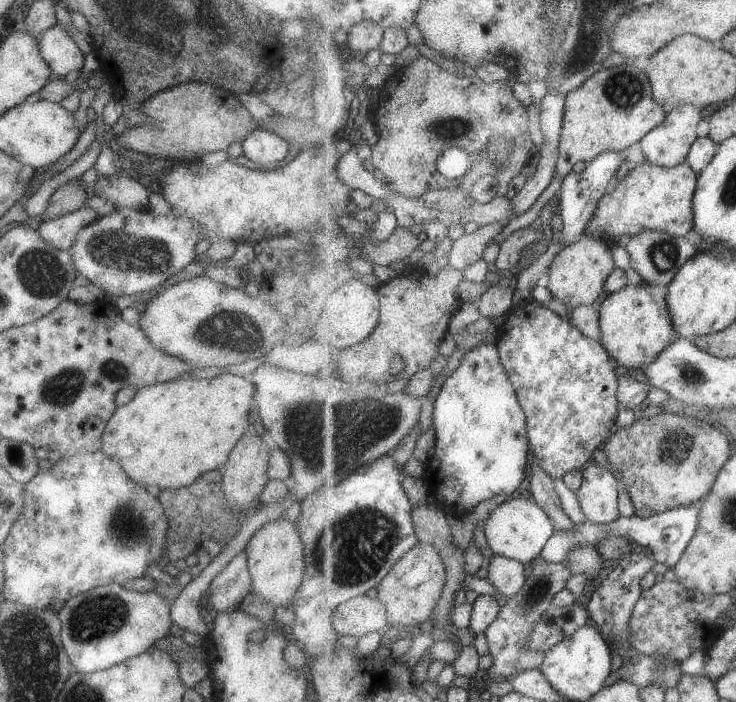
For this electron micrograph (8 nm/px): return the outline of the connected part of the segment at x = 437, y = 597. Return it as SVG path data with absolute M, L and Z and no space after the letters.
M424 542L414 546L377 588L378 599L387 610L390 626L406 627L416 631L435 614L447 589L448 578L446 558L438 550L438 546Z

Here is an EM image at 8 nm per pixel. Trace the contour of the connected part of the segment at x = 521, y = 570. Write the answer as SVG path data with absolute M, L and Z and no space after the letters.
M495 555L490 562L489 579L493 587L508 598L516 598L526 583L527 565L520 560L500 555Z

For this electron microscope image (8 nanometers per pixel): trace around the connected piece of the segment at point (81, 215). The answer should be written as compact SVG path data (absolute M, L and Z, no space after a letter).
M86 206L54 220L37 221L34 227L50 246L69 251L70 246L74 244L74 240L78 236L78 232L84 226L88 226L90 222L96 222L96 218L100 218L100 215Z

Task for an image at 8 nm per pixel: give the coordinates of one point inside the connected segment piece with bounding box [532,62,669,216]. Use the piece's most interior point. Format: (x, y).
(615, 108)

